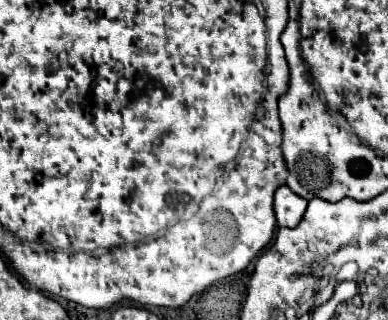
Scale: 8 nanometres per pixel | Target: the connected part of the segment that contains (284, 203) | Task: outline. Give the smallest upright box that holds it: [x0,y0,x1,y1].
[275,185,307,227]

